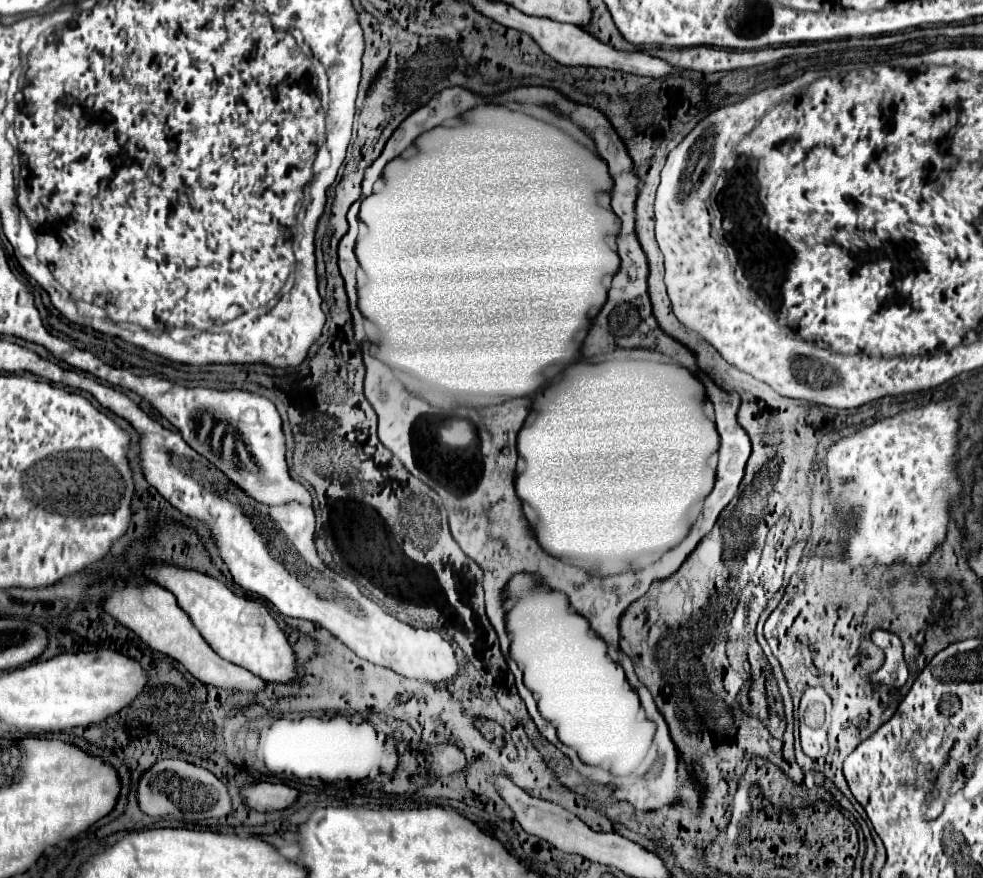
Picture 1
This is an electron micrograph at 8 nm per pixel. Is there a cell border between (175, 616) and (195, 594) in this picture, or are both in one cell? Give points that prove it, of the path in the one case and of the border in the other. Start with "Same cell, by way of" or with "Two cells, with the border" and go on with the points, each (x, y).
Two cells, with the border (156, 584), (163, 586), (175, 595), (179, 605), (187, 612), (191, 621), (194, 621), (195, 627), (198, 627), (199, 633), (207, 641)

